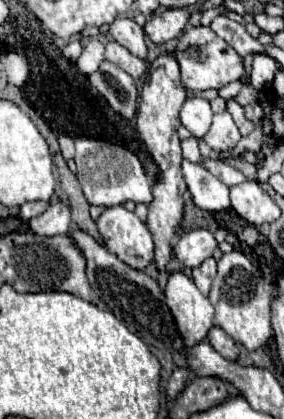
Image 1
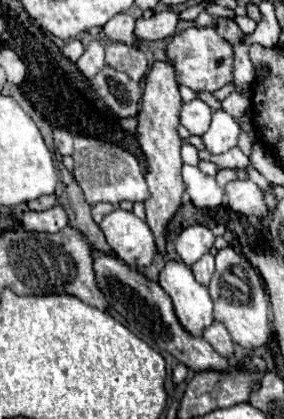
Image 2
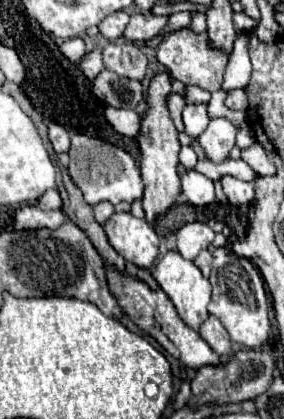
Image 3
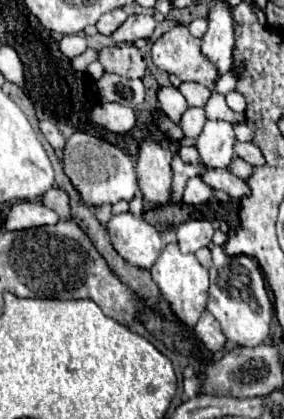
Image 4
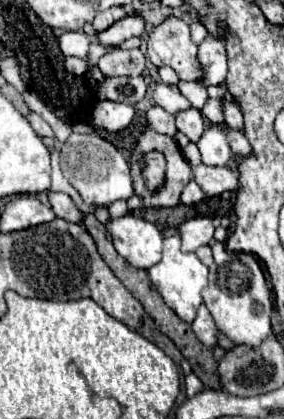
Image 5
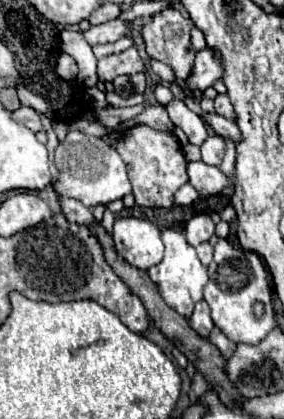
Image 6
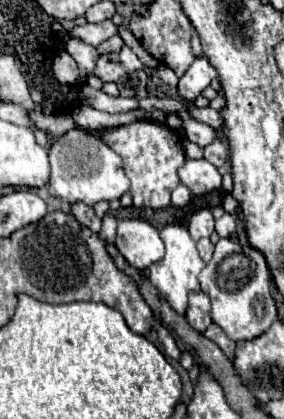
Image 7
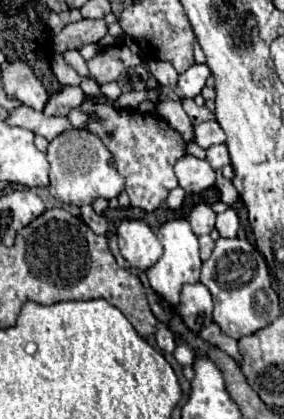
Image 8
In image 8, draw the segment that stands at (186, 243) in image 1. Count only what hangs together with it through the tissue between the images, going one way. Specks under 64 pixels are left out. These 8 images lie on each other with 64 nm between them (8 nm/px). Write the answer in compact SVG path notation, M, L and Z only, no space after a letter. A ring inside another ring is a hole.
M206 204L194 206L194 210L190 212L190 226L192 226L192 232L194 232L196 236L210 234L210 232L214 230L214 218L216 218L216 214L212 212L210 206L206 206Z

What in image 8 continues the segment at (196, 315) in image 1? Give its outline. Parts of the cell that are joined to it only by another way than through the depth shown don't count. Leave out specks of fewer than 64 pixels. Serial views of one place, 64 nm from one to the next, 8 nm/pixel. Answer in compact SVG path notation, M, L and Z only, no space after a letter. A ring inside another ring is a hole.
M170 220L170 222L160 226L156 236L158 236L158 240L164 246L164 254L162 254L162 258L154 266L150 266L146 270L148 282L172 306L178 306L180 304L180 292L182 292L184 284L196 284L198 276L200 276L202 260L200 260L200 254L198 254L198 238L190 230L188 220Z

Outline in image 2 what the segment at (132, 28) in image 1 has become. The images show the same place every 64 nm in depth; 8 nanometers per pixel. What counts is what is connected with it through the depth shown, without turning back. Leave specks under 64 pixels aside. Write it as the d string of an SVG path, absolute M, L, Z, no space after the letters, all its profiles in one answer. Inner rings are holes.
M116 14L112 20L108 20L102 30L104 34L114 40L114 42L122 42L122 44L128 44L132 48L138 48L138 42L136 40L136 18L130 16L130 14Z

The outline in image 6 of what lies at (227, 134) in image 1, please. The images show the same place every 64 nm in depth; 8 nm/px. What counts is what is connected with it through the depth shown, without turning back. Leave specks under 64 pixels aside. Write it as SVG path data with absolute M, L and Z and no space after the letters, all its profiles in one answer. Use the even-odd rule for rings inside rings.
M208 136L206 142L200 146L202 150L202 162L212 164L212 166L220 166L222 158L224 158L224 140L220 136Z

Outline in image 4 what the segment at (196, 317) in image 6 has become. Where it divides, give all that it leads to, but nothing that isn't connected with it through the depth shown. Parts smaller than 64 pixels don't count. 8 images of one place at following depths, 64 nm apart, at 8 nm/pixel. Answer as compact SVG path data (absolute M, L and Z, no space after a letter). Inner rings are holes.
M210 312L202 314L202 318L198 320L198 326L194 328L194 334L210 352L224 350L226 336L222 334L222 328L220 328L218 320Z

